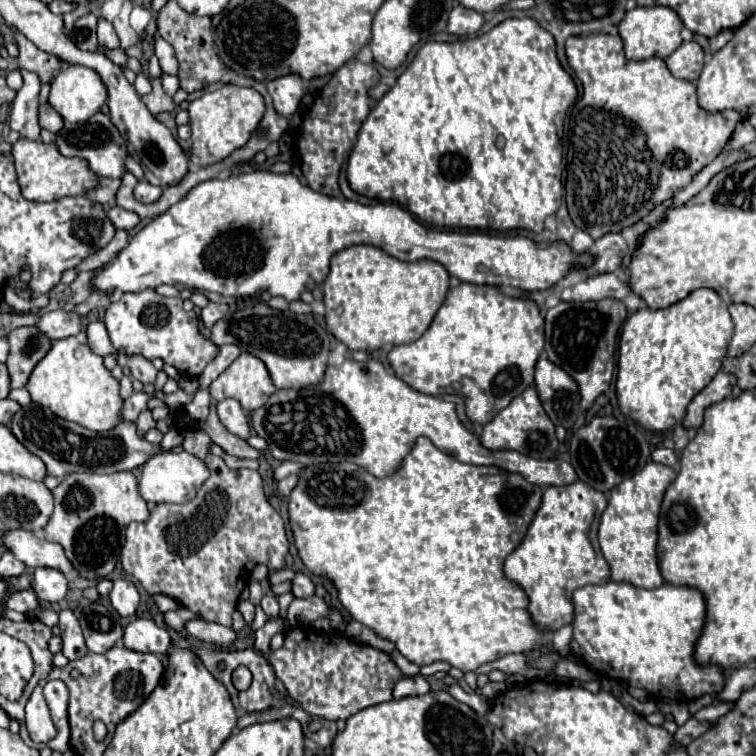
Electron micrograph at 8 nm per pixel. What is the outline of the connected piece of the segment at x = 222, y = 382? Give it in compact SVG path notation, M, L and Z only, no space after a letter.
M243 352L231 364L231 368L227 368L209 386L209 392L215 400L235 398L247 412L261 408L275 390L277 388L273 386L269 370L263 364L263 360L249 352Z

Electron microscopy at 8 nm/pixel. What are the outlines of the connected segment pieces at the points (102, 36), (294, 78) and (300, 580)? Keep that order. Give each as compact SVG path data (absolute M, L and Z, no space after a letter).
M99 18L99 22L97 22L97 38L99 38L101 46L119 48L119 38L115 36L115 28L113 28L113 24L109 20Z
M299 74L281 76L267 84L267 92L273 98L275 110L283 116L291 116L299 108L303 98L303 80Z
M297 572L293 578L293 590L291 590L297 598L309 598L315 594L315 584L311 582L311 578L307 574Z

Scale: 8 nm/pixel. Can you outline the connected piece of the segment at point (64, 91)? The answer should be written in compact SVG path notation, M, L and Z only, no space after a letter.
M71 64L51 82L49 104L63 116L65 122L89 120L107 102L107 88L101 76L79 64Z

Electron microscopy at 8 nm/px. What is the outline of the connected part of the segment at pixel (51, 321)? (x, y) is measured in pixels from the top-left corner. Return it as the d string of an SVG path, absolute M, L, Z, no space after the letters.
M53 310L53 312L47 312L39 318L37 328L41 332L47 332L47 336L51 336L53 340L69 338L81 330L81 316L77 312Z

